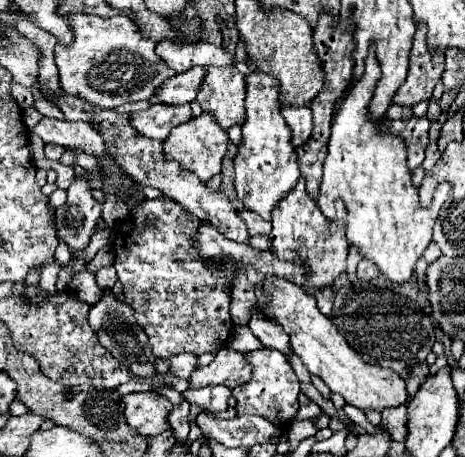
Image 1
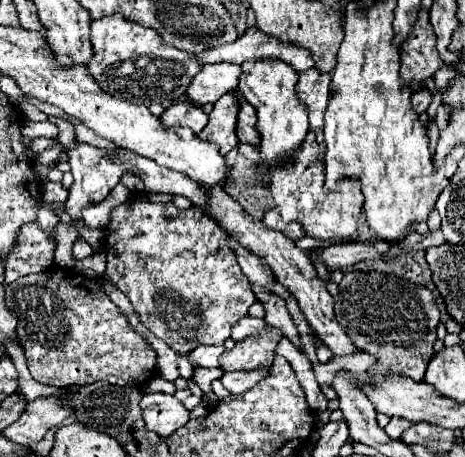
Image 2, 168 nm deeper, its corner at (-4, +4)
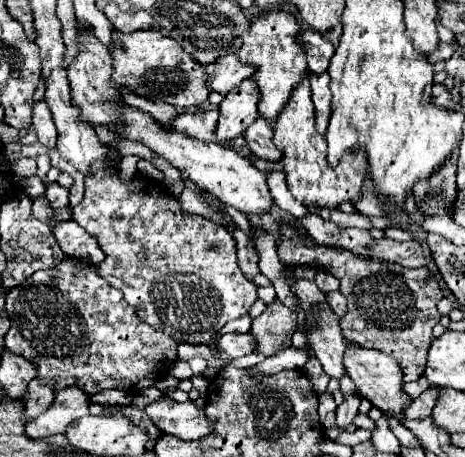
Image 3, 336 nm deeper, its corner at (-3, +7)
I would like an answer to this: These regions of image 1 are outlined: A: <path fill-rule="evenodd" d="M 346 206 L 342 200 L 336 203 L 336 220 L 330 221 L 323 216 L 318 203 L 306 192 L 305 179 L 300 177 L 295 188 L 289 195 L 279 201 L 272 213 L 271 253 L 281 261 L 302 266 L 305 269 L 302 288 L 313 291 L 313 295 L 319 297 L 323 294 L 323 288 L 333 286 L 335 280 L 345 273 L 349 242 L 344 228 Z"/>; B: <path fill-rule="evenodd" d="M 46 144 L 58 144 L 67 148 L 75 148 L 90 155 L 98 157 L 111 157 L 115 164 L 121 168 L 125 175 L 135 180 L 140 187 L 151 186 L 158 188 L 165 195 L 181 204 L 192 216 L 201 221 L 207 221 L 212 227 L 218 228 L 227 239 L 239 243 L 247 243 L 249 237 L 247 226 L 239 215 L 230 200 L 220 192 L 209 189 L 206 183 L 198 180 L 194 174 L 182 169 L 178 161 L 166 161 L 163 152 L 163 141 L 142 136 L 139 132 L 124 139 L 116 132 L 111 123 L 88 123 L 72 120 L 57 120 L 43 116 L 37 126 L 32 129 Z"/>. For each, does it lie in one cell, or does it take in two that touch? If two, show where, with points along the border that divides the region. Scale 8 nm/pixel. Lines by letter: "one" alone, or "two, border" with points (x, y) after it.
A: one
B: two, border (92, 123), (92, 127), (104, 141), (104, 150), (110, 156)

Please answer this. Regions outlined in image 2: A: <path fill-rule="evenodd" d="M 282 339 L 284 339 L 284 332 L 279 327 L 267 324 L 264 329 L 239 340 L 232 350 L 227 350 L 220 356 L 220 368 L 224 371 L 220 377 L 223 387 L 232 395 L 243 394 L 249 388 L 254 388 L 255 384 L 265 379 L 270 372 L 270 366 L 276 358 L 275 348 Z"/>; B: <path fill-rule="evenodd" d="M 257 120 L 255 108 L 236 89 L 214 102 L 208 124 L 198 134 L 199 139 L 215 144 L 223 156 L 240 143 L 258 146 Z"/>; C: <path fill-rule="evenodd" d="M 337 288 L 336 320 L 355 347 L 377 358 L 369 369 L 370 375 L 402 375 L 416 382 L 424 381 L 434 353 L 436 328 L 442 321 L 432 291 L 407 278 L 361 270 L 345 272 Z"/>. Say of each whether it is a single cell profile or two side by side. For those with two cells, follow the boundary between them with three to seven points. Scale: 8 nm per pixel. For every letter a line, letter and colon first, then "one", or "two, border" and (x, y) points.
A: two, border (269, 367), (227, 370), (224, 372)
B: two, border (234, 91), (240, 106), (235, 125), (239, 143)
C: one

